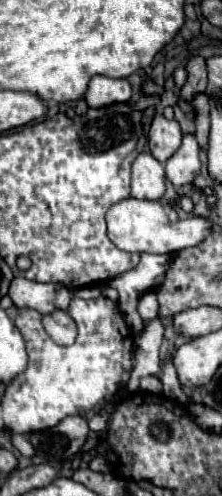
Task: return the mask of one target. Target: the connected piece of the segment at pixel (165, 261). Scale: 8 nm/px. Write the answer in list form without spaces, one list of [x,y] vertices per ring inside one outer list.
[[[141,254],[140,262],[131,270],[131,272],[123,272],[123,276],[117,276],[115,280],[102,285],[86,286],[77,288],[75,296],[83,299],[95,299],[101,295],[102,289],[105,287],[117,288],[119,292],[119,308],[127,320],[127,324],[131,326],[133,332],[143,330],[145,322],[141,320],[139,312],[137,312],[137,302],[139,298],[152,290],[156,290],[167,274],[167,268],[171,266],[173,256],[171,254]]]

